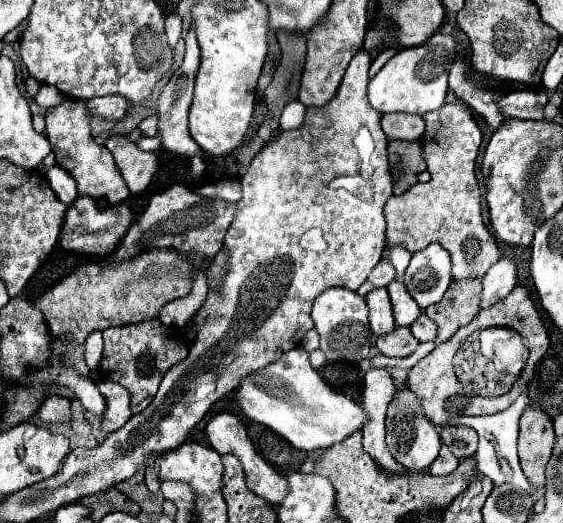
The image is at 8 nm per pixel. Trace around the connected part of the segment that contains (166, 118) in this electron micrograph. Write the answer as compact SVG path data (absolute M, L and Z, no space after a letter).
M190 30L186 36L186 56L182 66L174 72L170 82L164 86L160 98L158 98L158 136L162 138L162 148L168 152L174 152L184 158L194 158L200 154L200 146L192 140L188 132L188 108L192 104L192 90L194 90L194 78L200 66L200 46L196 44L196 34Z

